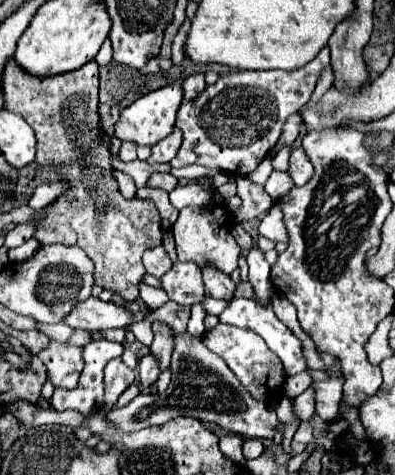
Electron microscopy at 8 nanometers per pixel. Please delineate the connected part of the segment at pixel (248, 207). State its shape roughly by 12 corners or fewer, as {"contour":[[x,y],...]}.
{"contour":[[234,176],[240,210],[238,222],[258,218],[272,208],[274,200],[263,186],[246,176]]}

